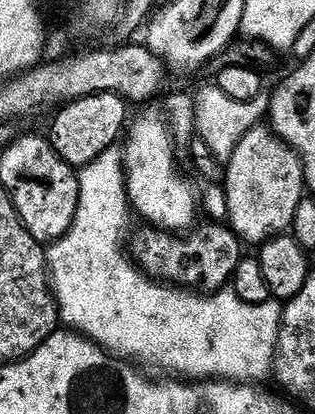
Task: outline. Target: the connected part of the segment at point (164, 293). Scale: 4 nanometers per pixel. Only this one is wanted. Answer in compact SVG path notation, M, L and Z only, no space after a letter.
M116 148L102 152L98 160L79 167L78 177L80 199L74 220L65 234L46 250L48 277L52 295L56 298L56 309L60 312L60 322L69 331L95 342L109 354L135 360L141 367L157 366L168 376L181 374L184 380L263 383L263 378L267 374L269 377L274 370L280 321L284 315L281 303L269 300L262 304L246 304L231 288L201 296L197 291L153 280L134 261L129 247L128 250L124 247L128 238L130 203L123 153Z

